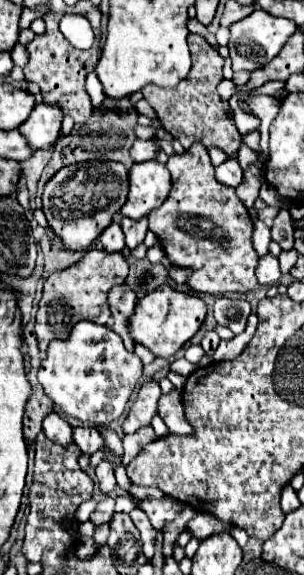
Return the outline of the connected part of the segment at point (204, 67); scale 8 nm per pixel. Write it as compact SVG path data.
M189 35L189 49L191 49L191 59L193 67L181 85L175 89L163 89L163 87L143 87L141 93L149 101L149 105L155 109L159 123L163 125L165 131L169 131L179 143L189 149L193 141L203 143L205 147L219 147L227 155L237 153L241 145L241 133L235 127L233 115L225 111L225 105L217 93L217 85L223 79L221 67L223 67L223 57L201 37L201 35Z

